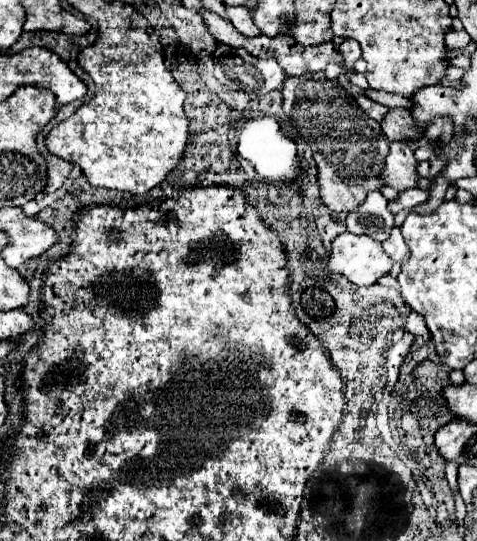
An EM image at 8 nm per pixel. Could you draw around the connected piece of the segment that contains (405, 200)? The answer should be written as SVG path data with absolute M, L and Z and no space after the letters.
M430 186L427 189L410 189L410 191L404 191L396 201L392 201L388 207L392 213L398 213L400 209L404 207L416 207L420 205L422 201L426 201L430 197Z

